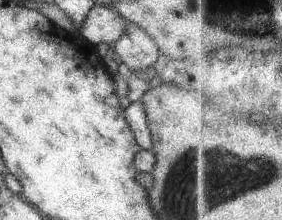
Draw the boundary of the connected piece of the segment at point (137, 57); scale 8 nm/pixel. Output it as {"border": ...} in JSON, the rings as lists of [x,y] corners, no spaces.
{"border":[[[128,21],[122,37],[112,45],[118,63],[128,65],[134,73],[149,74],[154,63],[160,57],[156,41],[138,25]]]}

